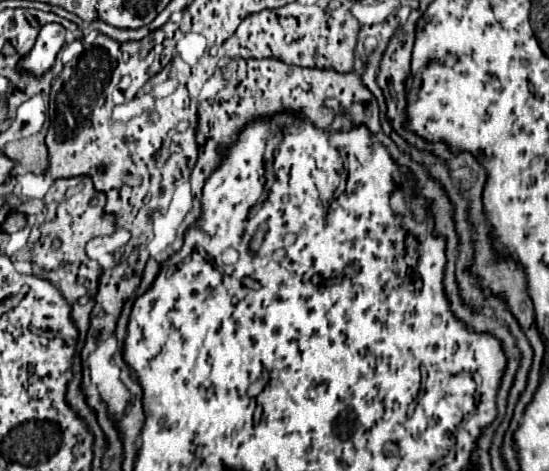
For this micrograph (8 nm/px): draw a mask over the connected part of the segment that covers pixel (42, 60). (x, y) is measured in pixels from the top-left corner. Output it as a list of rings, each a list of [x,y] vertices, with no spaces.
[[[45,24],[31,52],[19,60],[17,64],[19,72],[29,72],[35,78],[41,78],[45,72],[51,70],[63,42],[65,42],[65,28],[61,24]]]

